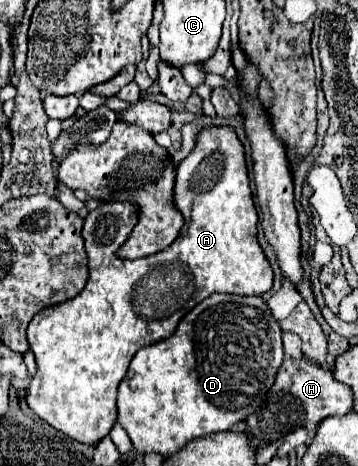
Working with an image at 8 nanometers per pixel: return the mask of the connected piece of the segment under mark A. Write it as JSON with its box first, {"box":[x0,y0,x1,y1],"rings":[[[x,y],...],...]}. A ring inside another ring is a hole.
{"box":[26,126,274,444],"rings":[[[210,126],[198,134],[196,148],[176,168],[172,200],[176,210],[184,216],[184,228],[166,250],[136,262],[116,258],[114,252],[124,244],[124,214],[136,214],[138,208],[134,204],[106,202],[86,216],[82,228],[90,270],[86,288],[68,302],[40,310],[28,326],[28,344],[36,358],[36,374],[26,390],[26,404],[42,420],[82,444],[98,444],[116,424],[116,390],[132,356],[140,348],[170,338],[182,316],[214,292],[262,296],[272,288],[274,272],[256,238],[258,216],[250,192],[242,142],[232,128]],[[188,270],[194,276],[196,290],[188,290]],[[146,276],[148,288],[158,292],[154,304],[160,308],[140,308],[140,312],[136,312],[136,284],[140,284]]]}

